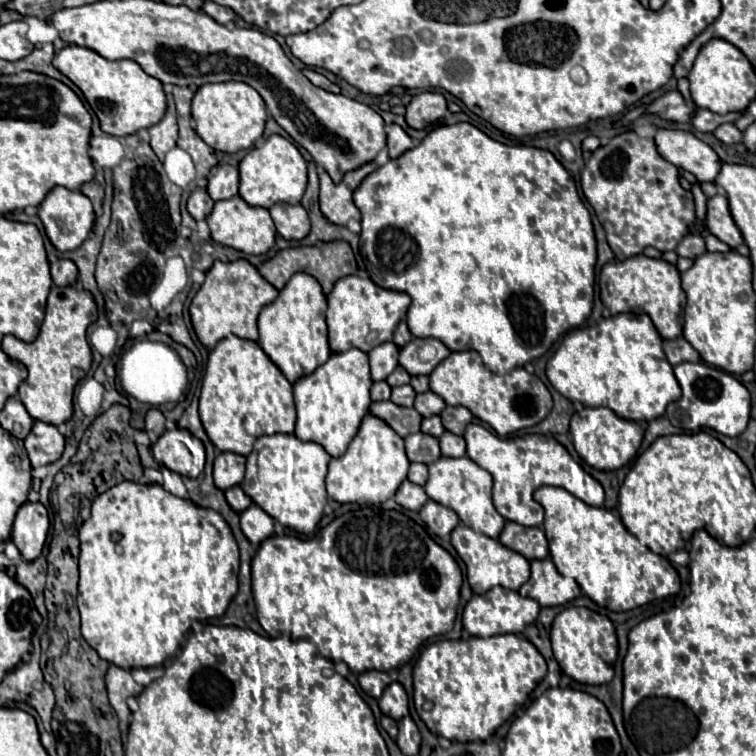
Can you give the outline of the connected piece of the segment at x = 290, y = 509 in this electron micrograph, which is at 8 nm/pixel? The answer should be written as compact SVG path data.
M272 434L272 436L260 436L254 442L254 448L250 456L246 458L246 476L242 482L242 490L246 496L252 498L252 502L262 508L268 516L276 518L284 528L296 530L298 534L312 534L314 528L318 526L328 494L324 486L326 478L326 468L330 462L330 454L314 442L302 442L294 434Z

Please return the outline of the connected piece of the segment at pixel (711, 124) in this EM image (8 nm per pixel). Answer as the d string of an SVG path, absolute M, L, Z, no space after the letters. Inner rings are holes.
M696 108L690 122L698 132L712 132L714 128L718 128L724 122L734 122L740 114L728 114L728 116L720 116L714 112L708 112L704 108Z

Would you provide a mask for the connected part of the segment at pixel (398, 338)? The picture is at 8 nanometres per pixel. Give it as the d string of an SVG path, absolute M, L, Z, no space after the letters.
M402 320L400 322L400 326L396 328L396 332L394 332L394 344L398 346L398 348L402 348L404 344L408 344L412 340L412 334L410 334L410 330L408 330L408 326L406 326L406 322Z

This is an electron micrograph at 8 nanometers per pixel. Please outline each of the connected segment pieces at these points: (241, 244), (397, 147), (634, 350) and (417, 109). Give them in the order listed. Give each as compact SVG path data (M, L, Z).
M234 196L232 200L216 202L212 214L208 216L208 226L210 226L210 234L214 242L222 246L230 246L250 256L266 254L274 246L274 240L276 240L276 228L272 224L270 212L266 208L248 206L240 196Z
M390 124L386 126L386 132L388 132L388 156L390 158L398 158L400 154L404 154L406 150L414 146L412 138L400 126Z
M616 314L612 318L602 320L596 326L588 328L576 328L568 332L560 344L560 348L554 352L554 356L548 360L546 376L550 384L568 400L580 402L584 406L606 406L616 416L632 422L650 422L660 418L666 412L666 406L680 398L680 384L672 372L672 366L668 364L664 350L662 350L662 338L658 330L654 328L650 316L636 316L636 314Z
M422 92L406 106L406 124L416 130L428 128L430 124L444 118L446 110L446 100L440 92Z

